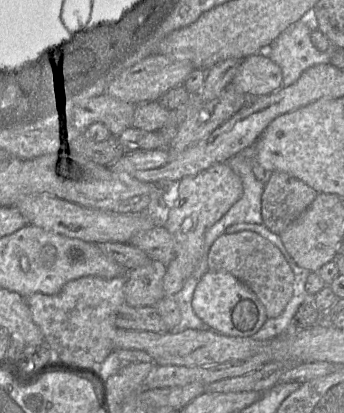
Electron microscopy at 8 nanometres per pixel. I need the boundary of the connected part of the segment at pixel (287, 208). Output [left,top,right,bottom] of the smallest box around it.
[261,172,319,235]

